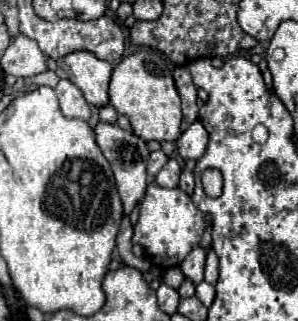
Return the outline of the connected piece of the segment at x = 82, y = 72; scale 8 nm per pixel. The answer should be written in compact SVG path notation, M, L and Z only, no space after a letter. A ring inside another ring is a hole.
M90 52L68 54L68 56L60 58L56 64L58 64L56 74L60 78L66 78L72 84L76 84L82 90L82 94L90 106L102 108L110 102L108 100L108 82L110 82L110 74L114 68L112 64L98 60Z

